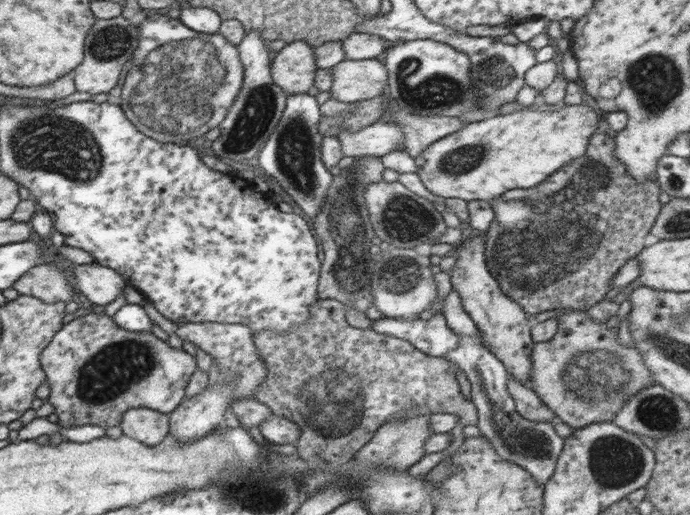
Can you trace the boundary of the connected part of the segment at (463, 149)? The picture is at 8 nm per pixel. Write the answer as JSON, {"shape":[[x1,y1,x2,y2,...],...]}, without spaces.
{"shape":[[582,103,560,110,526,107,520,112,471,122,433,142,415,157,418,176,430,192,444,199,490,202,507,190,537,186,564,164,584,156,600,117]]}

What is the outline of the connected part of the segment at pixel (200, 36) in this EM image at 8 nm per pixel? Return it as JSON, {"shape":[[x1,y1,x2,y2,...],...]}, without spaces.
{"shape":[[153,14,139,17,139,47,135,59,131,60,129,70,122,84,122,95,118,105,123,109,140,132,150,135,154,140,176,143,185,146,200,144,204,133,220,126,222,119,240,92,244,80,244,66,237,48,227,42,219,33,208,35,190,30,176,18]]}

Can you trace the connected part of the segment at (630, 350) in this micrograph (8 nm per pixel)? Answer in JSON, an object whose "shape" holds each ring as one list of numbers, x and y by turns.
{"shape":[[562,308,552,316,558,319,556,334,547,341,534,344,532,349,532,372,528,386,540,397,544,405,553,410,556,417,571,428,582,428,592,423,614,420,620,407,626,404,632,395,640,389,655,384,652,372,648,370,638,349,618,342,615,328,608,328,605,323,595,322,586,310]]}

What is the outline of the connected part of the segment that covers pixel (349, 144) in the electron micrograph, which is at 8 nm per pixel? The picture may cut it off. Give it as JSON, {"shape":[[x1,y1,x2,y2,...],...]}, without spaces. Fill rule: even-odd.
{"shape":[[378,120,371,125,365,126,362,129,358,129,358,131,350,131,350,129,344,129,344,131,340,131,340,136,336,136,340,140,340,144,342,146,342,154,343,156,371,156,371,157,381,157,392,151,397,150,398,145,404,145,404,130,402,130,402,126,398,126,398,124,394,122,384,122,382,120]]}

